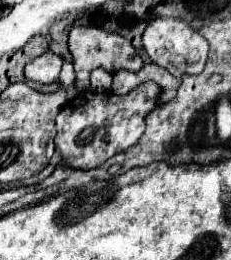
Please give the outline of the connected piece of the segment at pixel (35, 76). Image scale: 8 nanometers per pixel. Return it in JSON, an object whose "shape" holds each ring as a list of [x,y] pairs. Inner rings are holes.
{"shape":[[[44,52],[26,64],[26,78],[40,84],[52,84],[58,80],[62,62],[64,60],[54,52]]]}

